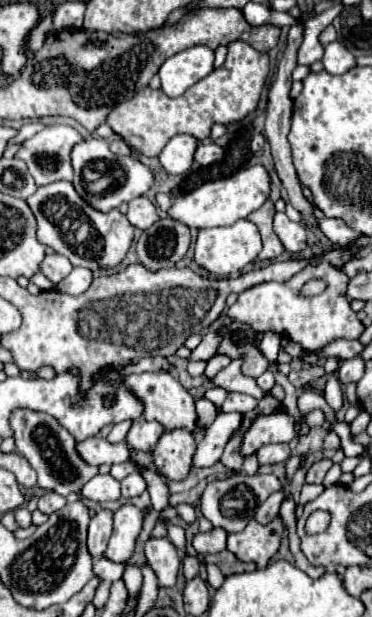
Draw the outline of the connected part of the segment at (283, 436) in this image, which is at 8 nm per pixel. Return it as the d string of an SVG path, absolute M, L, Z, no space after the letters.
M276 411L272 415L258 417L242 441L242 455L256 453L262 445L270 443L288 443L294 437L294 419L284 413Z

